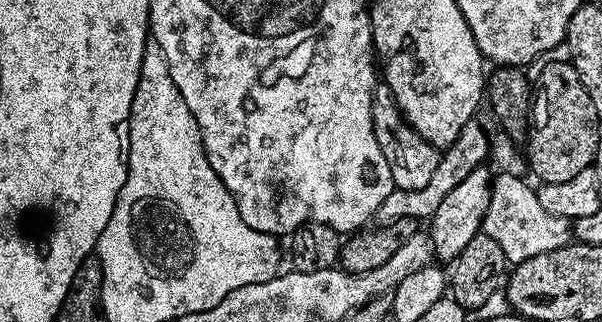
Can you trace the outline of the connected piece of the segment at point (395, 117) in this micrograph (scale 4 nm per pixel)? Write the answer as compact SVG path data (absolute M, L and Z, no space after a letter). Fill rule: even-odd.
M377 83L370 114L374 122L374 138L378 138L378 146L382 146L386 162L390 162L392 187L402 190L422 190L422 186L426 186L427 180L434 175L434 170L438 167L442 155L441 149L426 142L426 138L422 138L418 130L408 125L408 119L402 114L396 95L386 83Z

